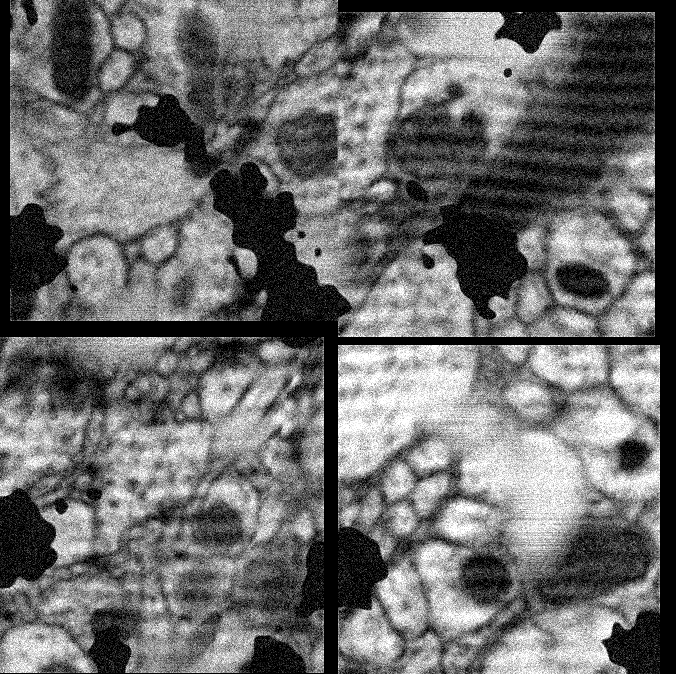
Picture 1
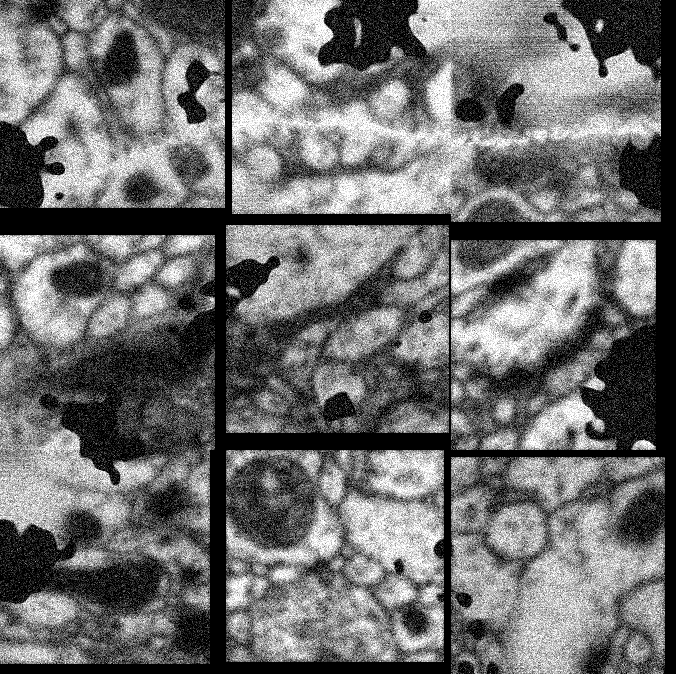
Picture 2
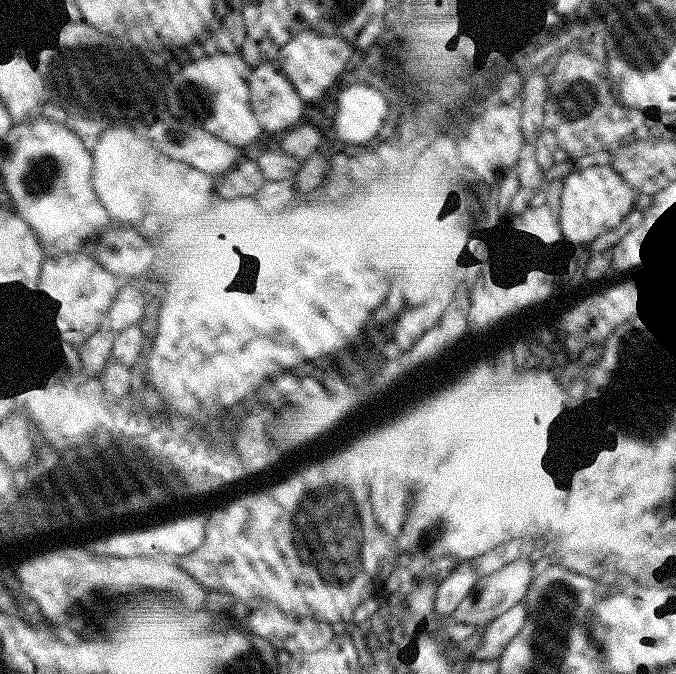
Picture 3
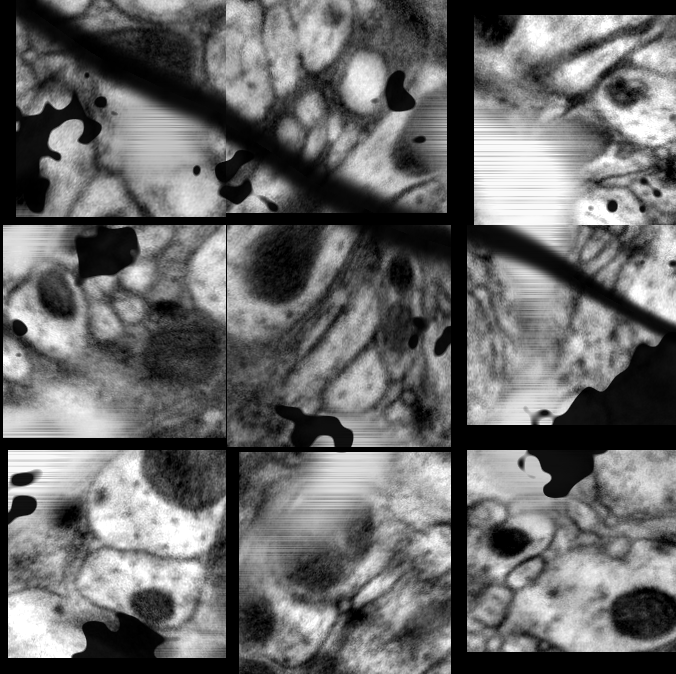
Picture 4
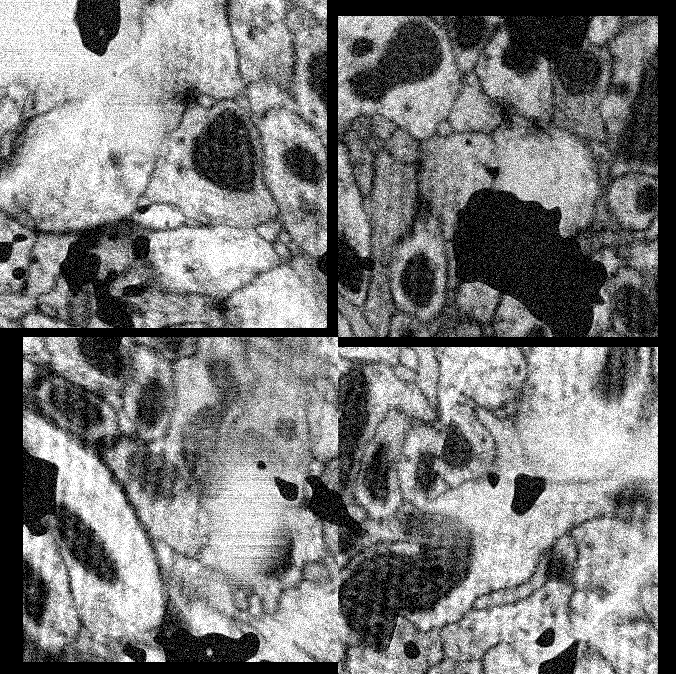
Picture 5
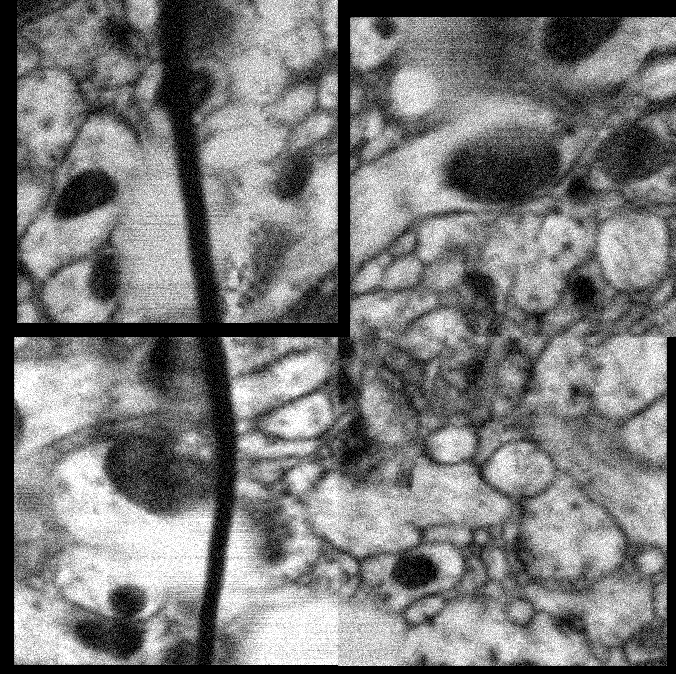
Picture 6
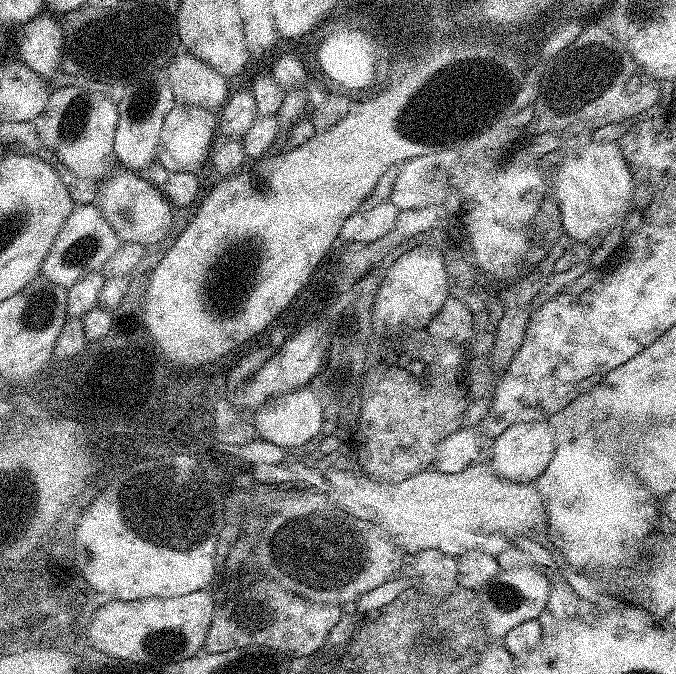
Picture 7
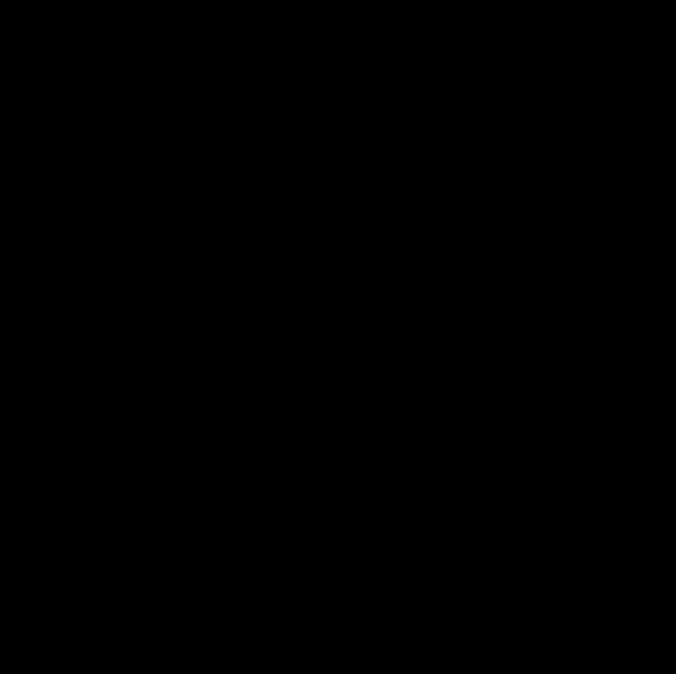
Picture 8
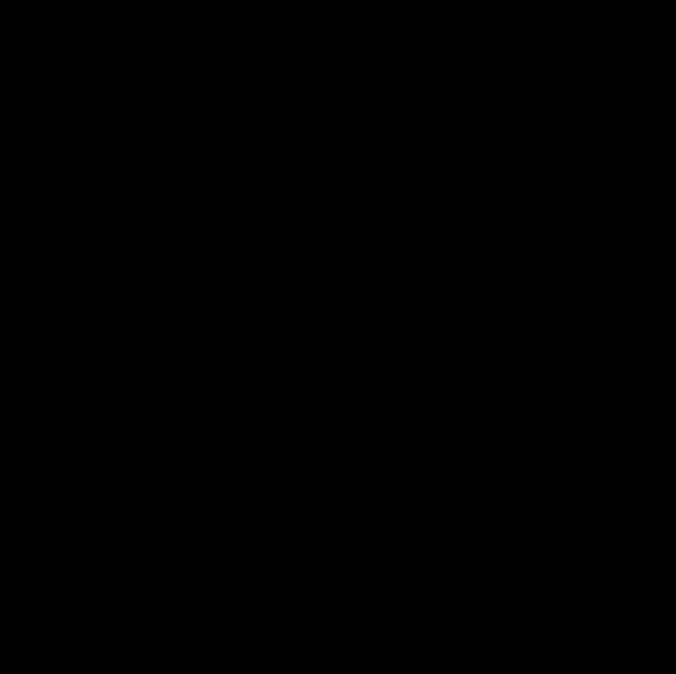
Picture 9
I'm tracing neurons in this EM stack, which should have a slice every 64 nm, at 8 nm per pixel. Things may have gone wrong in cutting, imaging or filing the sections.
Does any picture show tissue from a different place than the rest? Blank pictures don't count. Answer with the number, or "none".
5

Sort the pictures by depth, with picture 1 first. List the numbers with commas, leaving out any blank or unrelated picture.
1, 3, 2, 7, 4, 6

